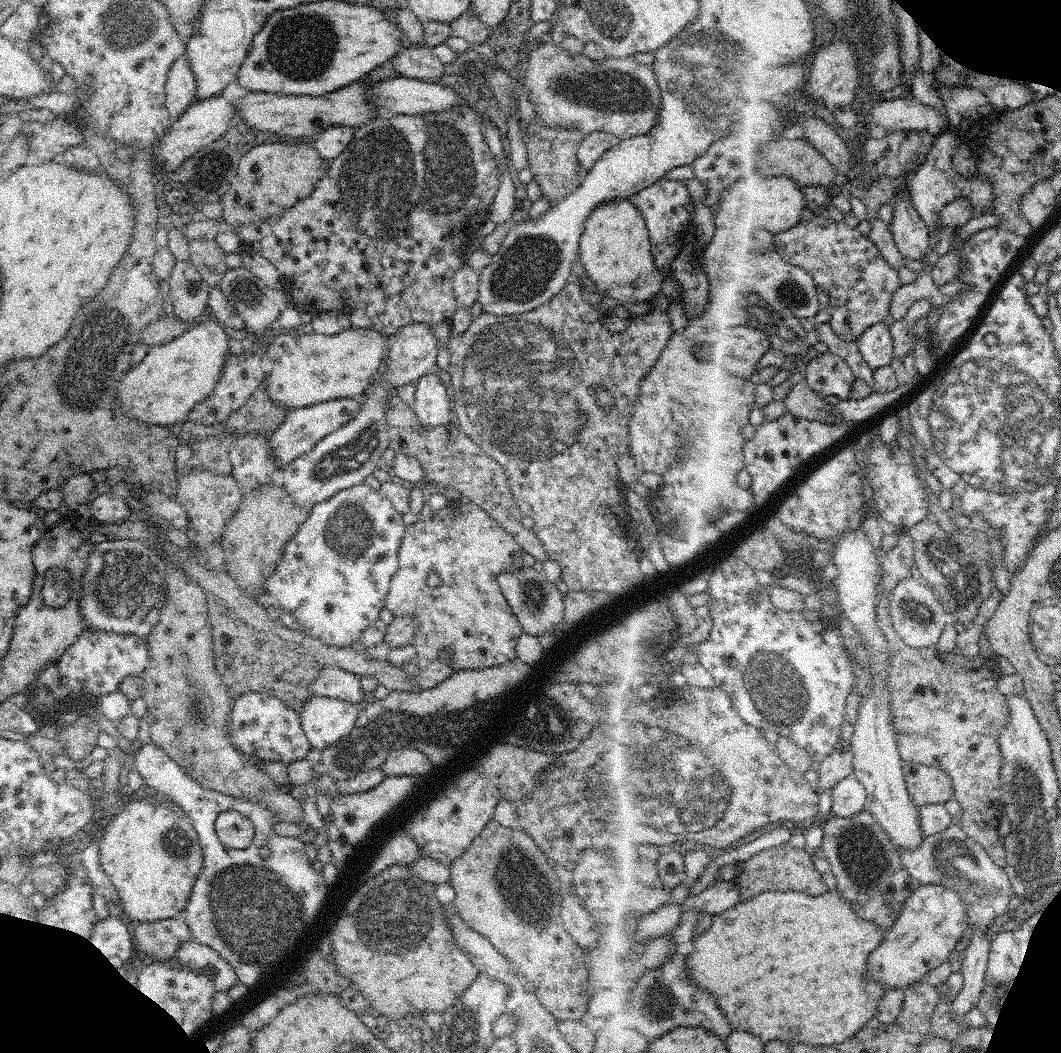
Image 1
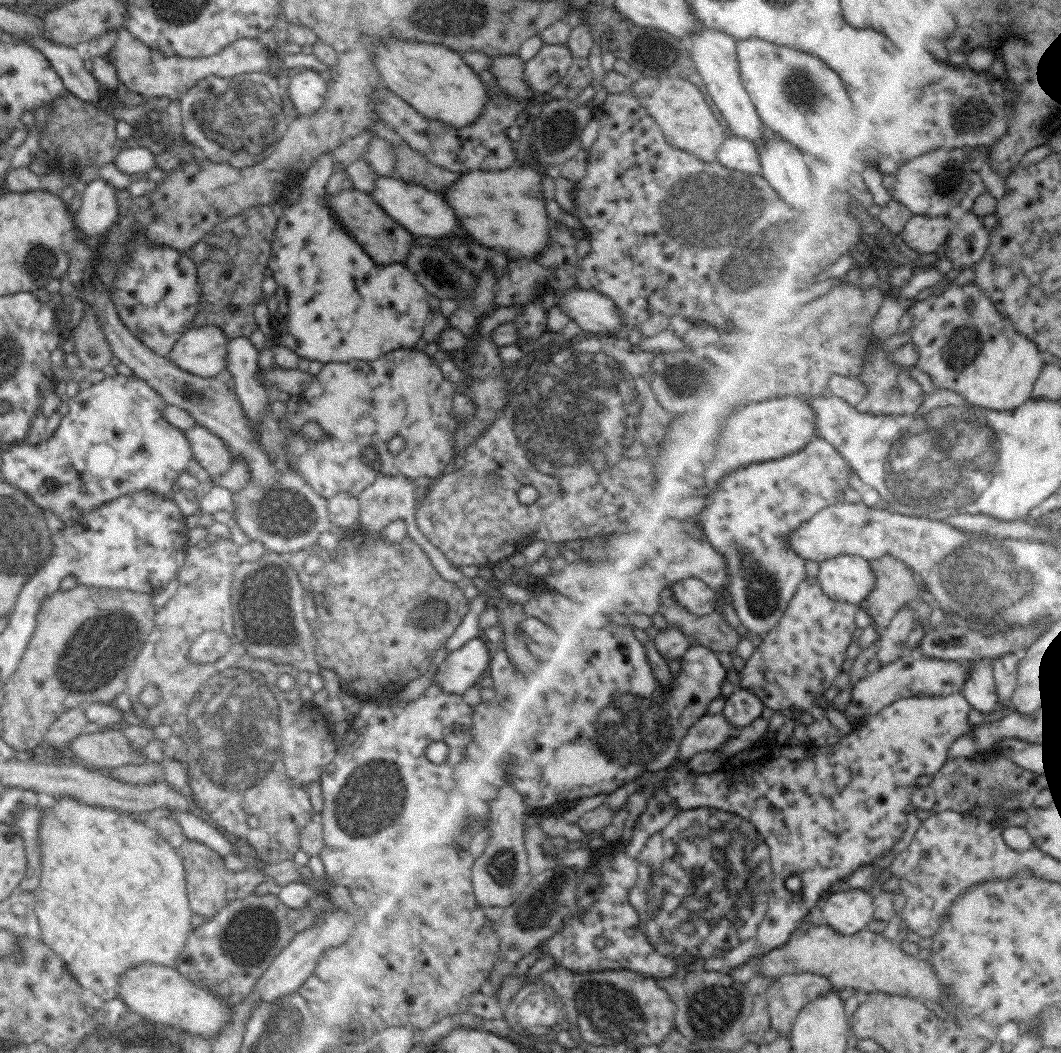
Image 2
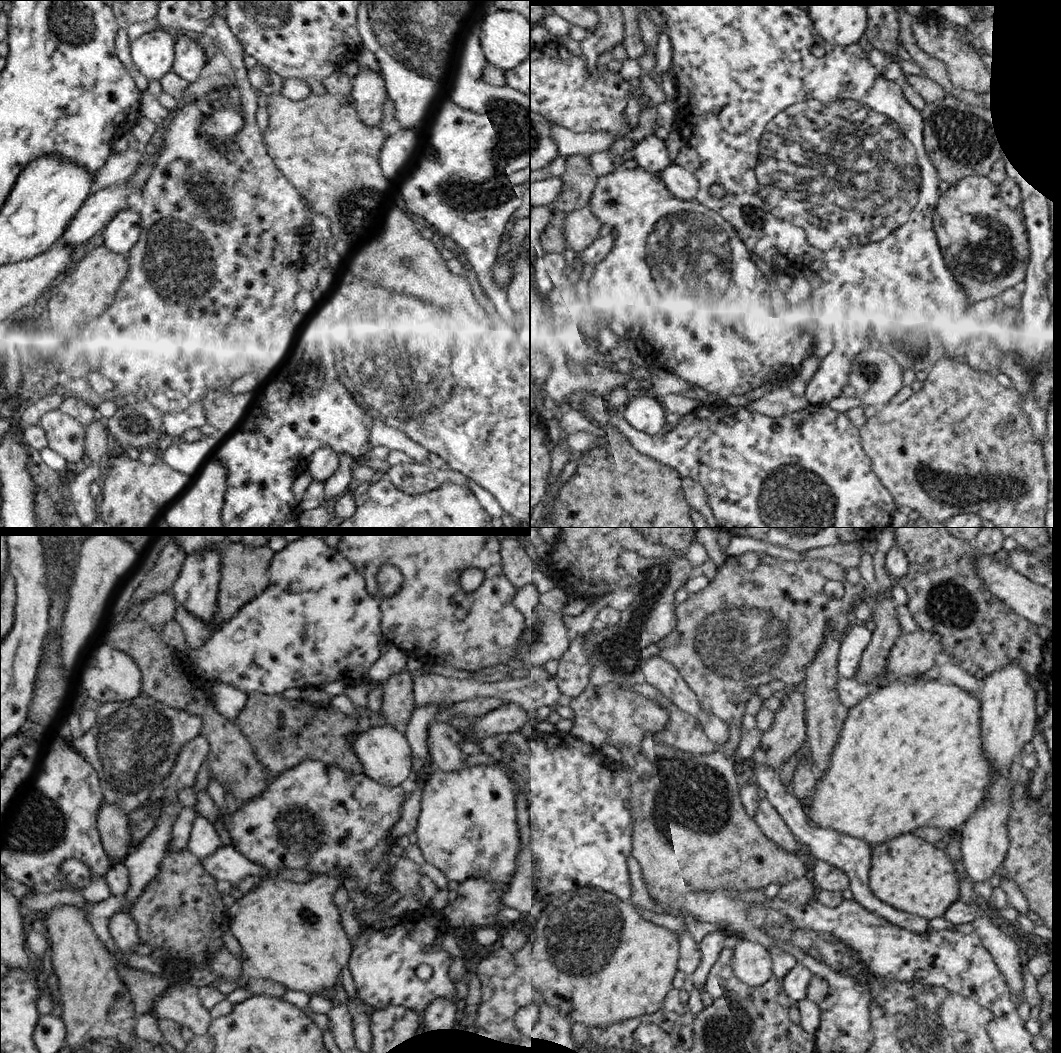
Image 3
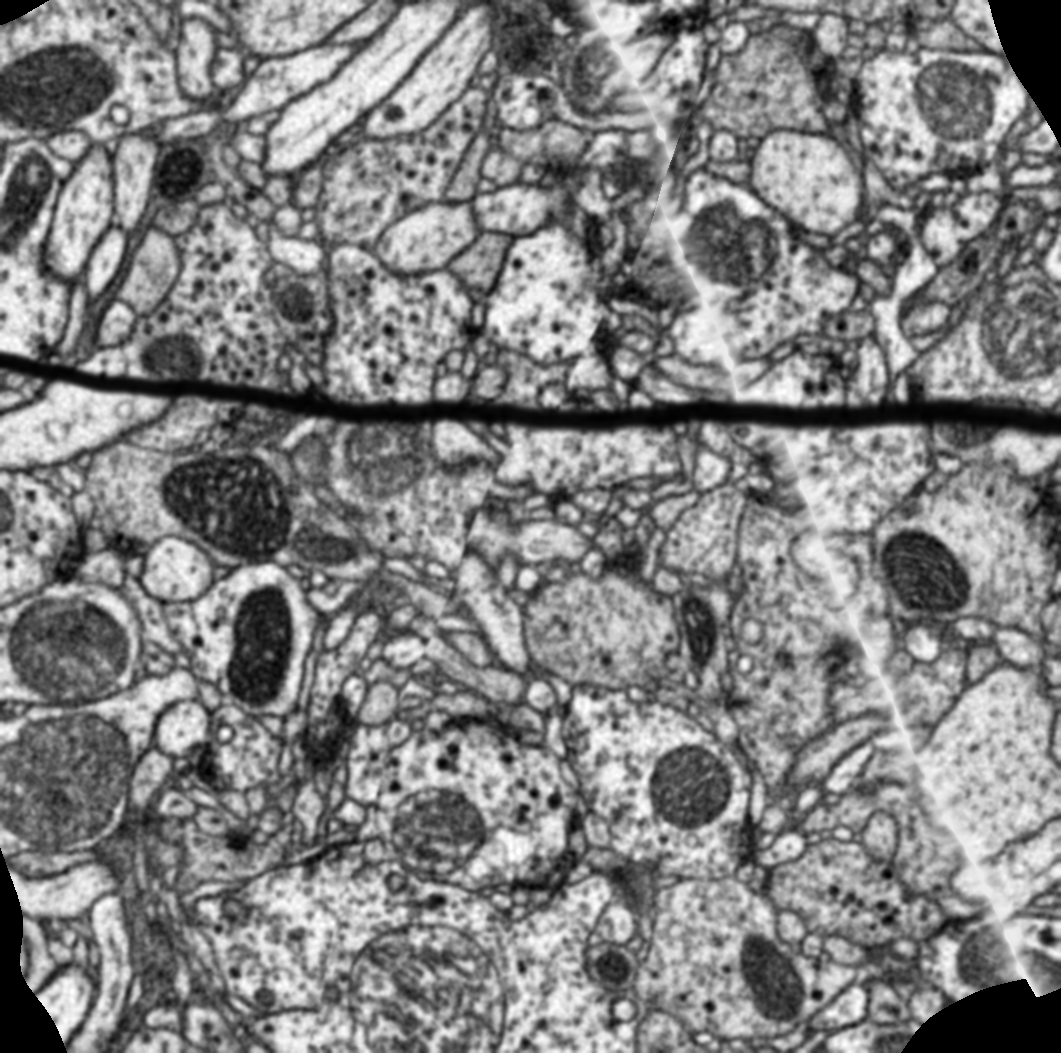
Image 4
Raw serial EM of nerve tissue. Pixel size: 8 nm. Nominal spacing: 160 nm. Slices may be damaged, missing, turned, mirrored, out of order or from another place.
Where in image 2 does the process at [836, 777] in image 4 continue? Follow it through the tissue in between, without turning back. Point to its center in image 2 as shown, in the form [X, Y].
[193, 829]

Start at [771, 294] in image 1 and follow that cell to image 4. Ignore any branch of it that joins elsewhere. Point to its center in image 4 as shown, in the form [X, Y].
[249, 636]

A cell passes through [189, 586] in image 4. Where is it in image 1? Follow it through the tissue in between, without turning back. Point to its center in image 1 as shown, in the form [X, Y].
[615, 250]

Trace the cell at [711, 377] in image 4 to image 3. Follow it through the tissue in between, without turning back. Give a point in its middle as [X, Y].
[398, 707]

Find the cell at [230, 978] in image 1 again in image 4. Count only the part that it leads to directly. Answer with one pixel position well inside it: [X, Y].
[943, 234]

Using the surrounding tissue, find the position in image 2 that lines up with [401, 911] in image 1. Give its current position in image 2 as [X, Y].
[30, 545]

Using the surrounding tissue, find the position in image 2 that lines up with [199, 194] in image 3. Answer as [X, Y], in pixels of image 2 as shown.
[781, 238]

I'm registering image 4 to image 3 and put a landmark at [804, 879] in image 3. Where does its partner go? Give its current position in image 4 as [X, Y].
[1042, 638]

